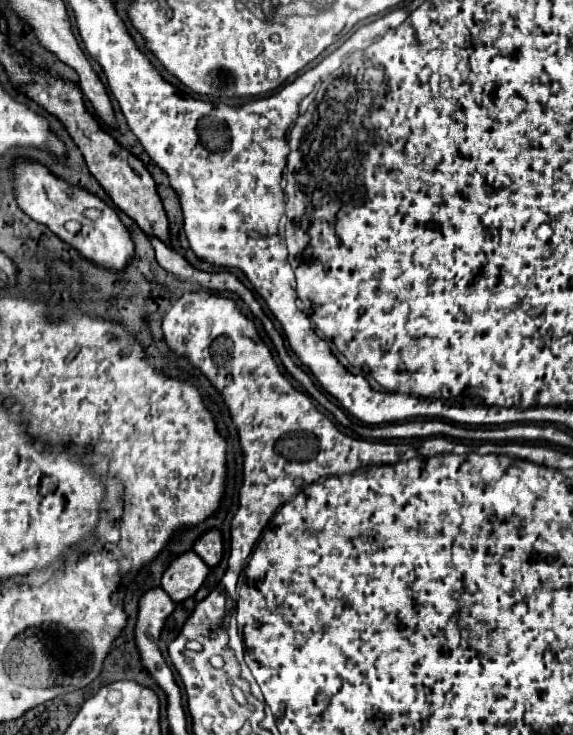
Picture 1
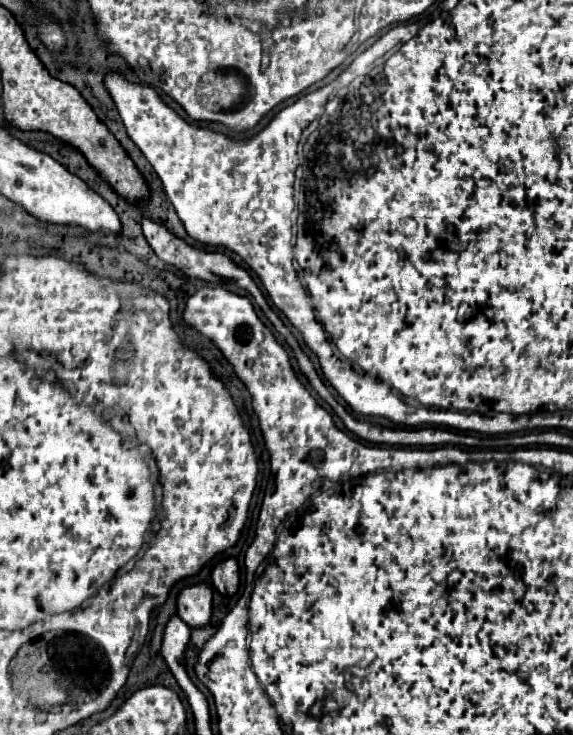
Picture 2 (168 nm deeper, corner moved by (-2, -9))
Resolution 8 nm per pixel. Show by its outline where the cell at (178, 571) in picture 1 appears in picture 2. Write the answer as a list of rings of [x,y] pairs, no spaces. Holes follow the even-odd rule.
[[[208,584],[188,586],[178,596],[178,616],[192,628],[204,628],[212,620],[212,588]]]

